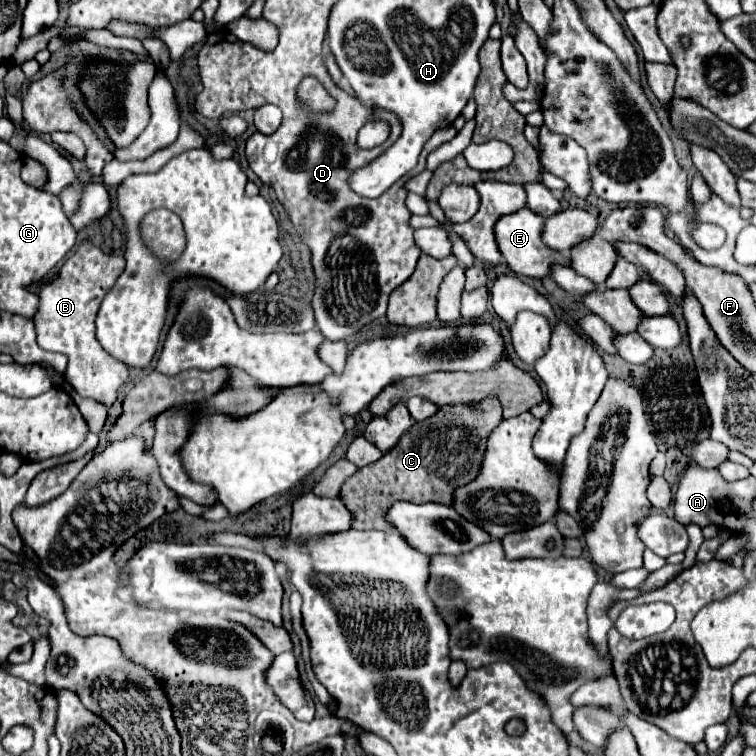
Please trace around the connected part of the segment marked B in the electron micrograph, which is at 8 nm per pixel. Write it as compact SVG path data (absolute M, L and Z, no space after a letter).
M85 239L77 251L65 261L59 271L59 277L41 289L39 307L31 317L37 333L39 347L47 351L57 351L69 357L65 371L65 381L81 395L99 401L105 407L111 407L117 399L119 387L129 379L129 367L115 361L115 357L103 351L101 343L95 337L95 319L101 307L101 301L115 285L119 275L125 269L125 259L115 254L105 254Z

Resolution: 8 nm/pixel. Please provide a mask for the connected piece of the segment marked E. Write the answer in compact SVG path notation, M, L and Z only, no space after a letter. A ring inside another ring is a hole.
M523 207L511 215L503 215L497 223L495 223L495 241L499 247L499 253L505 257L509 269L515 275L523 275L523 277L535 277L541 279L545 275L549 275L549 265L551 263L565 263L569 265L569 259L565 259L559 251L549 249L543 241L541 241L541 227L543 227L543 217L535 215L531 209Z

